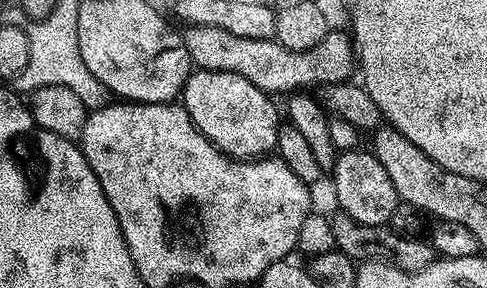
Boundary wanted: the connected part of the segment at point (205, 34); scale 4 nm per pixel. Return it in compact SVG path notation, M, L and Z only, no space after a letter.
M189 25L185 30L188 31L182 34L184 47L188 49L189 59L199 69L234 72L250 80L254 88L263 90L269 96L288 96L301 88L310 88L306 86L347 82L358 70L358 55L353 39L336 28L329 29L328 35L317 46L302 52L288 50L281 42L270 38L246 40L246 36L234 36L234 32L226 32L222 28Z

